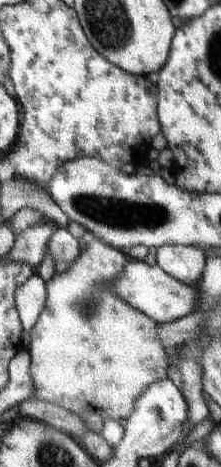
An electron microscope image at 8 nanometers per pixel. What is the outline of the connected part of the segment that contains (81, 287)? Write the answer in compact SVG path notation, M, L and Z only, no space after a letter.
M99 238L84 244L77 259L68 269L54 274L46 281L45 307L30 331L30 374L33 380L33 400L59 403L63 406L65 393L81 403L81 397L101 415L110 420L127 419L137 398L154 382L168 377L168 357L157 333L158 323L141 310L122 300L110 286L122 272L129 256Z

